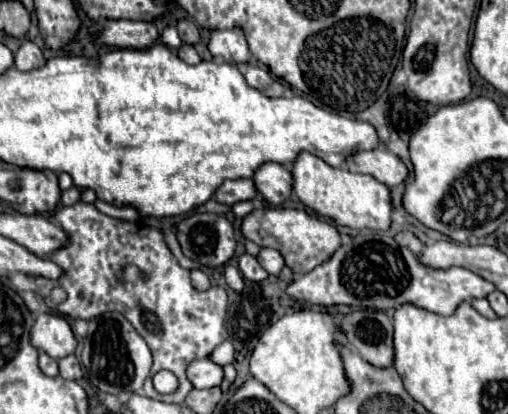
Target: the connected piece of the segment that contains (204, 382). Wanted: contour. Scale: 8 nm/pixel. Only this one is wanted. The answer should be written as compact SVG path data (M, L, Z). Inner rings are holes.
M195 360L191 368L187 368L187 378L195 388L213 388L221 386L223 382L223 368L215 362L207 360Z

